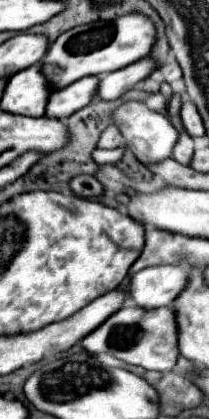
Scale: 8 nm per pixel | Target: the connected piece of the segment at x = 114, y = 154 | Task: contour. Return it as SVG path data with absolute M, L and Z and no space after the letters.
M118 147L118 149L96 149L94 151L94 161L98 161L98 165L106 165L106 163L118 163L124 155L126 147Z

